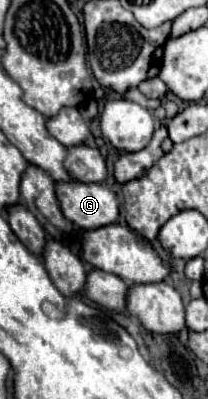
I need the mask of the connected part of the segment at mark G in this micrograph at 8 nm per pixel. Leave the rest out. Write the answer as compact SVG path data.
M58 181L56 183L56 199L60 209L68 221L72 221L78 229L98 229L118 221L118 199L116 195L100 185L100 183L80 183L80 181Z

